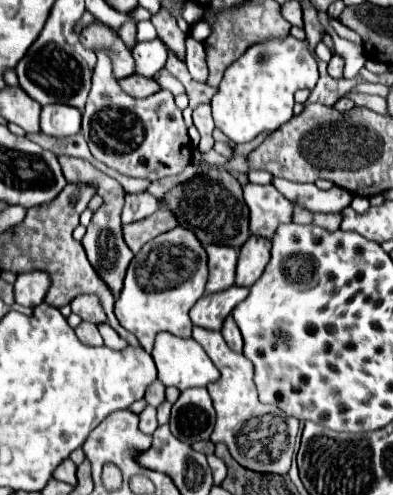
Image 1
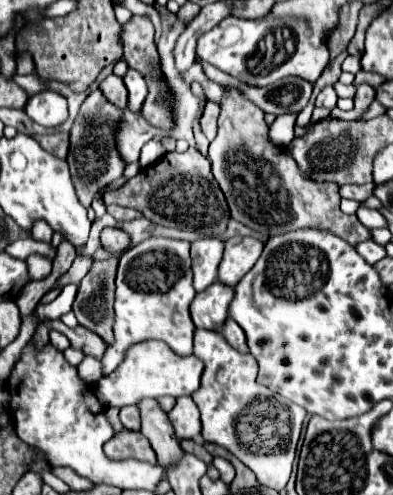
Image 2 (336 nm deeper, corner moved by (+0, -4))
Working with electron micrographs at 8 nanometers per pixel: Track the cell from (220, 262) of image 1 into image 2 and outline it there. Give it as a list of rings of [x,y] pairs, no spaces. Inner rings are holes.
[[[198,239],[192,243],[192,273],[194,289],[202,291],[216,281],[218,265],[224,253],[224,243],[220,239]]]

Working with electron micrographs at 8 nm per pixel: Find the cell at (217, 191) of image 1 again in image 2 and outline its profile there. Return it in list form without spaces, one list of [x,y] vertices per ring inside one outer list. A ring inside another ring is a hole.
[[[194,147],[186,153],[166,153],[160,161],[140,169],[140,173],[126,181],[124,187],[108,191],[104,195],[106,205],[122,205],[138,209],[146,219],[162,227],[176,227],[196,231],[200,237],[214,237],[226,231],[230,211],[226,199],[212,177],[210,161],[202,157]]]

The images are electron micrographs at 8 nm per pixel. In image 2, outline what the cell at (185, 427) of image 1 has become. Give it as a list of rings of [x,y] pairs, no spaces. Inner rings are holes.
[[[178,397],[174,409],[168,413],[176,435],[180,439],[198,439],[200,437],[200,411],[192,397]]]

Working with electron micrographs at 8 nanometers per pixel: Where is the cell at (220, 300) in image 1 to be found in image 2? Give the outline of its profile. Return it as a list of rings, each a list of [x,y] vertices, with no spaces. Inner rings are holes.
[[[216,281],[214,285],[196,293],[196,297],[190,305],[194,325],[200,329],[220,331],[228,317],[228,305],[230,305],[232,297],[234,297],[232,287],[222,285],[220,281]]]

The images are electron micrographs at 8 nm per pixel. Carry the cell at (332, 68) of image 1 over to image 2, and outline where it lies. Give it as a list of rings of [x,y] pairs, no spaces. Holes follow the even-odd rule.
[[[326,87],[326,89],[322,89],[322,93],[320,93],[318,99],[316,99],[316,107],[334,109],[334,107],[336,107],[336,101],[338,101],[338,97],[336,97],[334,89],[332,89],[332,87]]]

